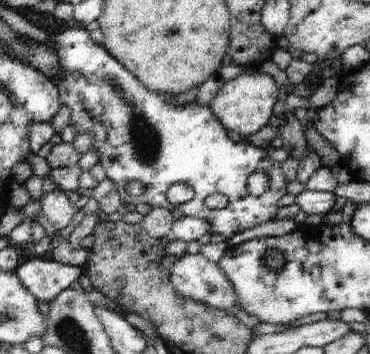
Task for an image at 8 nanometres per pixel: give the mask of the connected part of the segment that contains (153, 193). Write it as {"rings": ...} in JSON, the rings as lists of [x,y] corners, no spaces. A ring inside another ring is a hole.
{"rings":[[[73,21],[63,22],[59,32],[48,33],[56,43],[50,47],[60,61],[60,76],[52,78],[58,87],[60,104],[65,104],[70,109],[70,122],[76,125],[78,135],[87,131],[94,133],[92,148],[98,152],[99,160],[105,168],[106,176],[116,183],[116,188],[121,196],[121,204],[132,208],[143,202],[150,206],[159,206],[172,211],[178,206],[167,199],[167,192],[172,184],[184,183],[192,186],[194,198],[181,207],[186,215],[206,217],[209,221],[209,233],[222,234],[224,238],[231,238],[235,234],[271,222],[278,212],[278,200],[286,196],[288,181],[281,169],[281,162],[274,160],[267,149],[255,146],[243,138],[232,137],[227,129],[218,122],[210,106],[200,106],[197,99],[183,105],[170,103],[176,94],[165,92],[152,92],[142,82],[138,82],[123,64],[120,64],[104,46],[98,45],[90,37],[90,31]],[[263,170],[270,179],[269,189],[260,196],[248,193],[248,176]],[[137,180],[144,185],[144,192],[134,196],[126,191],[130,182]],[[214,193],[224,194],[228,197],[228,204],[224,210],[214,212],[206,208],[204,201]]]}

